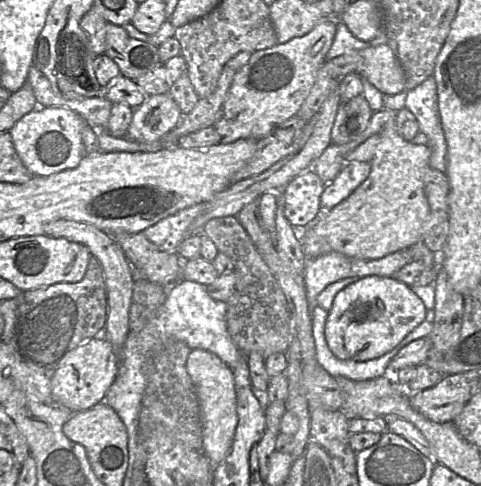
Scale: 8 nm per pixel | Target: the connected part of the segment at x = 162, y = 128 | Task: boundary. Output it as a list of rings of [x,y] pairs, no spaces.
[[[169,93],[148,96],[148,99],[134,110],[132,122],[126,134],[133,141],[144,143],[159,142],[183,118],[179,107]]]

